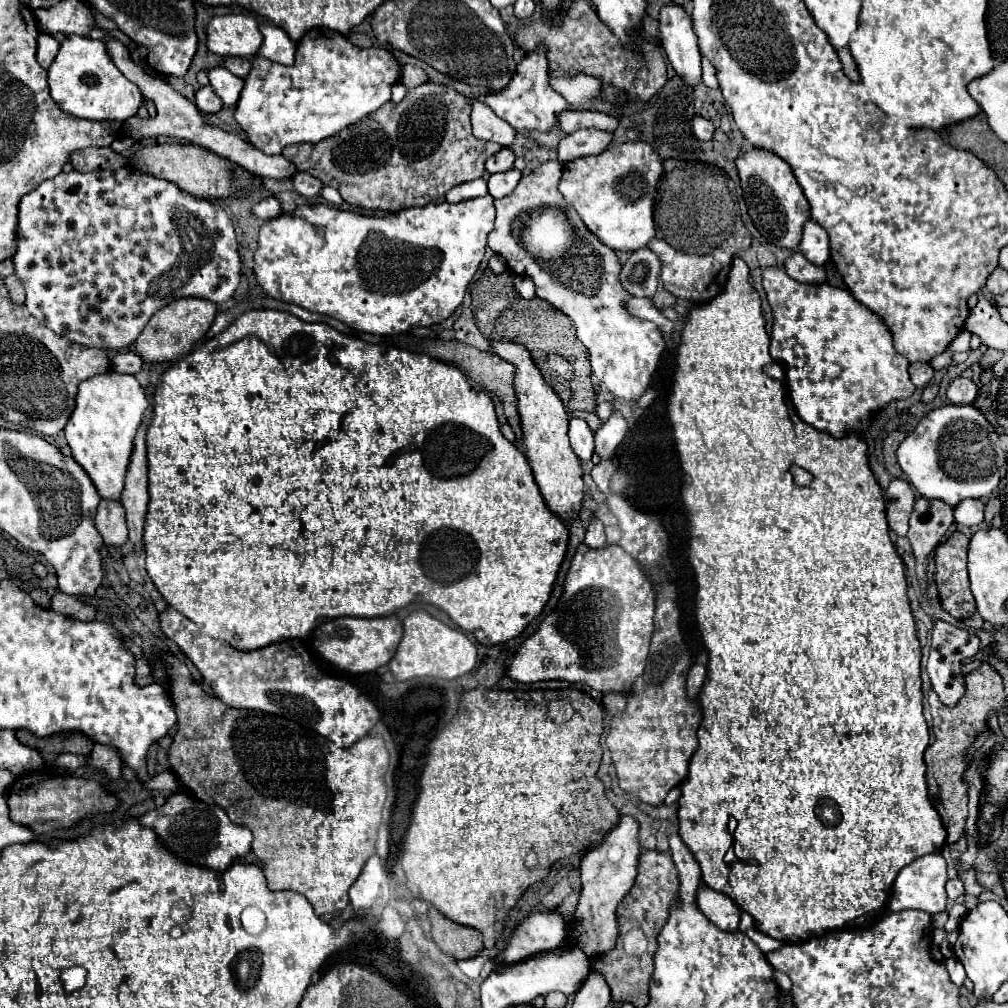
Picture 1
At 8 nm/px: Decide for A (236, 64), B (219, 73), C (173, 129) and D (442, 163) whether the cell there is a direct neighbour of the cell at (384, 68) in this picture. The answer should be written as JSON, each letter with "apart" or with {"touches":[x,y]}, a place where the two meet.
{"A":{"touches":[250,68]},"B":{"touches":[240,92]},"C":{"touches":[262,151]},"D":{"touches":[335,133]}}

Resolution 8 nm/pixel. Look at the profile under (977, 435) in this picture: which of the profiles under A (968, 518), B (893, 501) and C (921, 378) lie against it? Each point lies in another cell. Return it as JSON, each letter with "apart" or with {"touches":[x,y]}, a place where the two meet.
{"A":{"touches":[967,498]},"B":{"touches":[911,485]},"C":"apart"}

